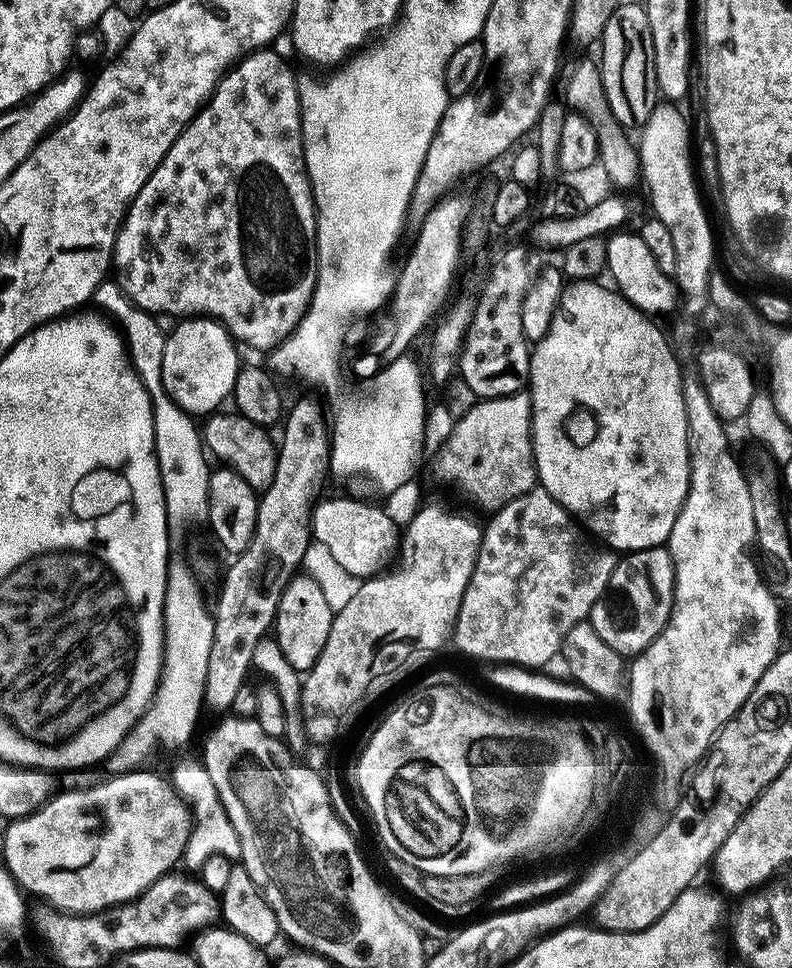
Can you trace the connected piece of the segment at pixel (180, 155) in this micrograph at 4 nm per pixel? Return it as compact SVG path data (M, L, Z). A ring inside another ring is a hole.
M272 50L248 53L225 75L217 84L212 99L185 126L174 146L170 146L166 158L162 158L154 174L150 174L142 190L128 205L124 222L116 234L114 272L124 276L124 295L137 309L153 314L165 312L177 318L208 317L218 320L241 345L272 350L295 331L312 300L316 282L316 206L312 203L312 181L304 166L304 139L300 125L302 92L296 89L296 76L288 69L287 62L278 53L268 51Z

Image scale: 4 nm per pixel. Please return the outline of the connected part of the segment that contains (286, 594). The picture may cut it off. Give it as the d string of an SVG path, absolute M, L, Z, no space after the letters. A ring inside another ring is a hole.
M301 574L292 576L288 585L280 593L280 600L277 602L274 639L294 671L306 674L318 662L326 646L326 638L330 638L333 615L334 604L332 608L323 586L314 577L301 576Z

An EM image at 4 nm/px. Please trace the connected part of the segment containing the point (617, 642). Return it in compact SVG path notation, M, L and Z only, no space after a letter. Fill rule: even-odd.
M667 547L643 548L621 555L614 574L610 574L608 588L592 607L590 623L598 638L602 638L602 642L606 642L617 656L635 658L650 646L650 642L654 642L654 638L658 638L668 624L675 589L676 571Z

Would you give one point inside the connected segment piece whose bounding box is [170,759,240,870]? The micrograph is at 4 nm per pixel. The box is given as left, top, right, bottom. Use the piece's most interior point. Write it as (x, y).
(212, 833)

